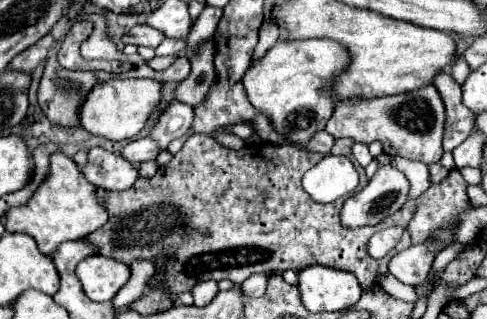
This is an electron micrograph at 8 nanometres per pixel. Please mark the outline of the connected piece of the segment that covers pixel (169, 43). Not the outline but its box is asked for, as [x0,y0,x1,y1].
[156,38,184,56]

